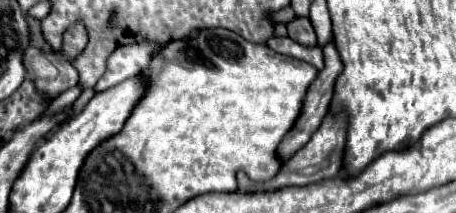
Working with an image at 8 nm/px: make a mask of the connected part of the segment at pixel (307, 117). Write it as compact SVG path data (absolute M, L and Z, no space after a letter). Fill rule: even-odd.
M330 40L322 50L324 50L324 70L312 82L308 96L304 100L304 110L302 110L300 118L296 120L294 128L288 132L288 136L284 138L284 142L278 148L278 154L284 160L288 160L298 148L302 148L310 140L316 126L326 116L326 110L334 96L334 82L336 82L338 74L342 72L342 60L338 58L334 40Z

